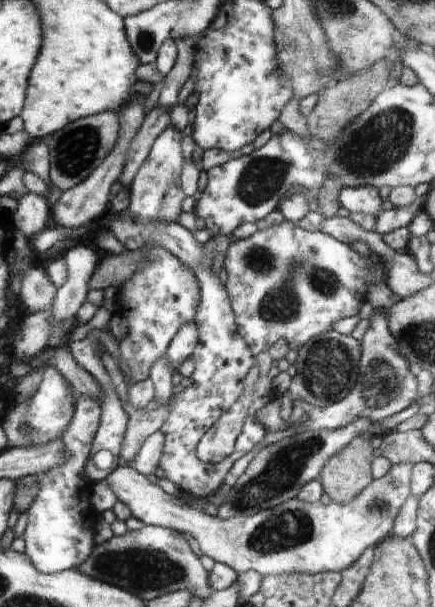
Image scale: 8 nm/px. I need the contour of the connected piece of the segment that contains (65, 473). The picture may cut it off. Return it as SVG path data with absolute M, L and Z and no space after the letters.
M76 394L75 415L68 430L60 437L64 463L39 476L39 492L24 514L25 554L41 573L59 573L78 568L91 554L99 515L90 504L93 484L84 477L92 441L100 424L100 402L91 396Z

